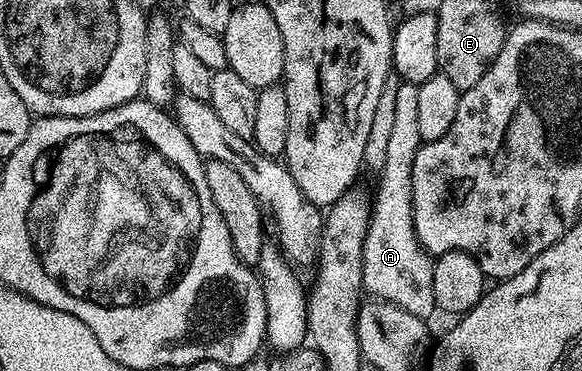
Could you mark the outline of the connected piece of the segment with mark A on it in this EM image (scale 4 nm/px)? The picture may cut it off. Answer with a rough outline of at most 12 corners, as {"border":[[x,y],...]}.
{"border":[[401,82],[362,250],[364,292],[431,317],[412,213],[418,90]]}

